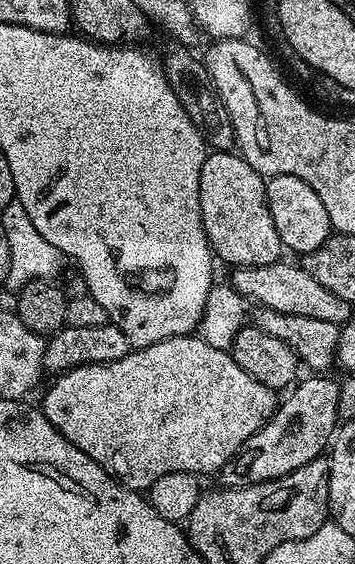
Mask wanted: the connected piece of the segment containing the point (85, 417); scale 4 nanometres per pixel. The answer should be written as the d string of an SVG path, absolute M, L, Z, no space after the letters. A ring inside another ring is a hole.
M194 333L177 335L171 339L156 341L156 345L132 349L127 355L111 363L89 363L83 367L74 367L71 371L63 371L53 382L54 384L47 389L42 403L40 402L42 414L48 417L50 424L72 445L76 445L85 455L92 457L92 461L99 463L118 482L139 493L145 492L156 480L168 473L189 471L191 475L205 477L209 471L221 472L222 466L248 441L248 437L252 437L252 433L256 433L268 422L276 410L275 388L264 385L260 381L256 381L256 377L244 373L244 369L240 369L240 365L236 365L236 361L229 351L212 349L212 345L208 345L208 341L204 341Z

